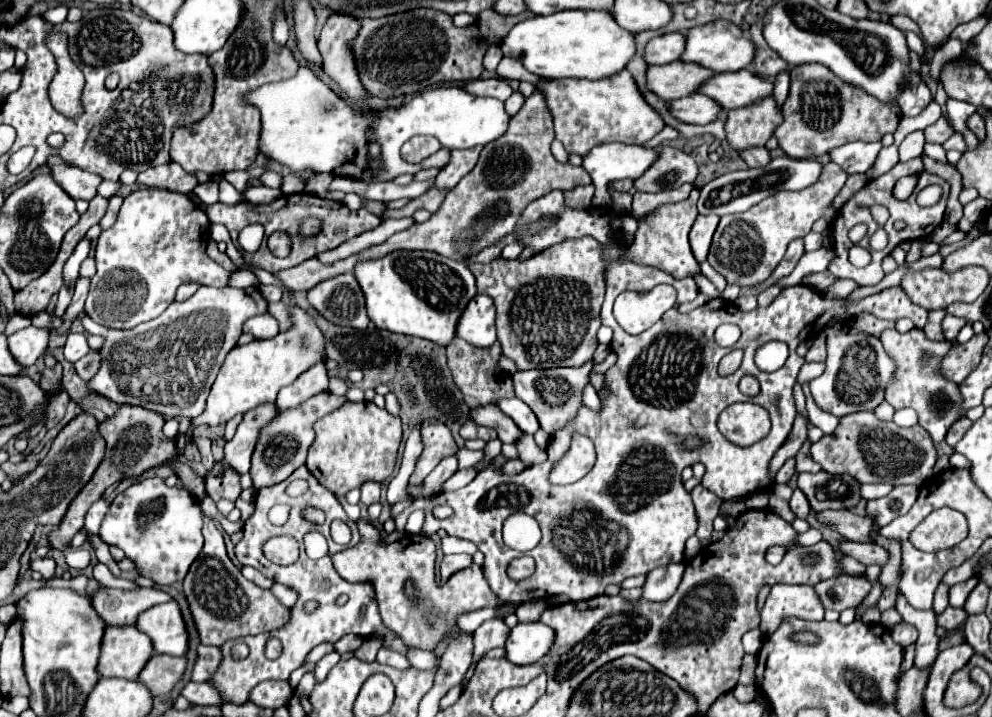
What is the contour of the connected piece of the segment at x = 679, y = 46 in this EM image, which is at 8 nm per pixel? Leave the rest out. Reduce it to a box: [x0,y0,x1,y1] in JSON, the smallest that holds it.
[645,34,685,66]

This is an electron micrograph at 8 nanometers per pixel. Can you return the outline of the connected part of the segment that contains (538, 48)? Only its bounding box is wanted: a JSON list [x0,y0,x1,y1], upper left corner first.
[503,10,635,80]

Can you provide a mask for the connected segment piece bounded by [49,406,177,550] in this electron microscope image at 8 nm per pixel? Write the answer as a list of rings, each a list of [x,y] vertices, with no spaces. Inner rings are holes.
[[[123,406],[113,418],[107,418],[101,422],[101,436],[107,440],[105,458],[101,466],[97,468],[97,472],[93,474],[93,480],[89,480],[89,484],[77,494],[77,498],[69,506],[69,512],[65,514],[61,526],[53,534],[49,534],[49,542],[53,548],[59,548],[59,550],[71,548],[69,542],[83,528],[85,514],[91,508],[91,504],[103,496],[107,486],[111,486],[113,482],[119,482],[125,476],[125,468],[127,468],[127,474],[143,474],[145,470],[165,464],[177,456],[175,442],[173,442],[173,454],[171,454],[171,440],[165,438],[161,432],[163,424],[165,420],[161,414],[139,408],[139,406]]]

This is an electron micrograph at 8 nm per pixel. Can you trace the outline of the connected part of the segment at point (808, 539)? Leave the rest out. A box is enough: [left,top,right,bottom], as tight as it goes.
[797,530,823,546]

